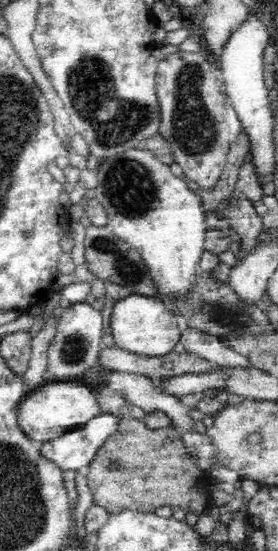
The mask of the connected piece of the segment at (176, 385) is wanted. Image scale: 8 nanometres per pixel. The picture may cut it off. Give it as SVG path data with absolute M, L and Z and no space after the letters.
M193 373L154 382L154 388L165 395L185 395L188 393L202 393L206 389L223 390L226 375L211 373L211 375L195 375Z

